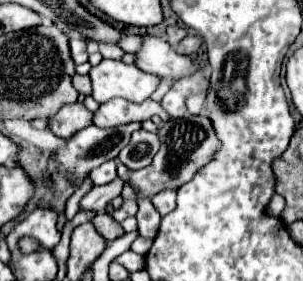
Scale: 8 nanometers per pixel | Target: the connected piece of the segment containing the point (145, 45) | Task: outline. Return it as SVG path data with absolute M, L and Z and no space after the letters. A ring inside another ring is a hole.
M145 35L139 51L135 53L135 65L141 71L159 75L159 77L171 77L171 79L181 79L193 75L199 65L185 57L179 55L171 45L155 35Z

